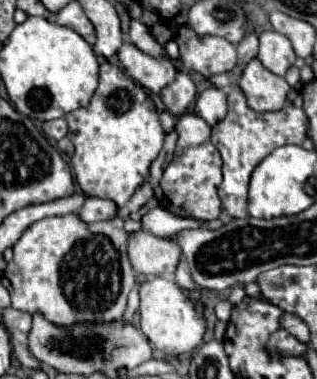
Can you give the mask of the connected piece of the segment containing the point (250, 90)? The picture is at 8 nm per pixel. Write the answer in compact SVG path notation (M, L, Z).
M252 59L244 67L238 85L254 111L278 111L284 107L290 89L300 89L300 85L290 87L284 77L270 73L258 59Z

